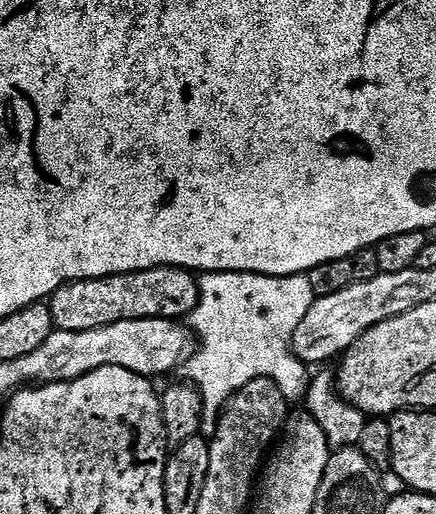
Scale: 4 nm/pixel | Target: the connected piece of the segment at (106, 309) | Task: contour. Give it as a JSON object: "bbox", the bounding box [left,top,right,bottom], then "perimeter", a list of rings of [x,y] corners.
{"bbox":[51,266,199,330],"perimeter":[[[162,266],[156,270],[143,270],[139,274],[114,274],[112,278],[93,278],[85,282],[73,282],[66,288],[56,290],[51,311],[55,317],[55,325],[60,330],[96,330],[102,326],[112,326],[125,320],[138,318],[170,318],[182,319],[190,316],[199,303],[199,283],[196,275],[189,270],[181,270],[174,266]]]}

